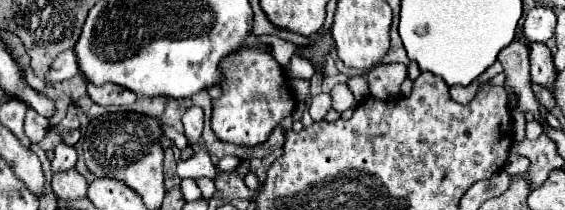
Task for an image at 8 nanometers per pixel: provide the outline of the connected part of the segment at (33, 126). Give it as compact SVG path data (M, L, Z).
M28 110L26 114L26 122L24 122L24 130L26 130L26 136L30 138L32 144L38 144L46 132L48 132L48 120L44 116L40 116L36 110Z

